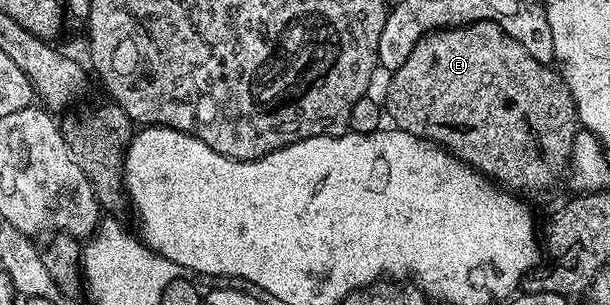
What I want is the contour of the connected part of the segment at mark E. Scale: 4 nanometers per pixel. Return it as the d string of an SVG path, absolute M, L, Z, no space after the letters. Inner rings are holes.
M472 22L466 26L448 26L446 30L432 30L425 34L411 48L411 56L403 60L403 64L398 70L392 71L389 82L389 91L383 97L383 110L394 127L405 130L409 134L414 134L416 138L424 138L425 141L440 144L444 149L450 151L454 158L470 166L478 174L484 174L486 178L492 180L496 185L510 191L525 194L537 194L540 190L549 190L561 177L566 177L571 166L573 157L573 141L579 133L579 123L577 121L577 106L573 103L573 96L569 92L569 86L565 79L550 63L535 60L523 44L517 40L511 40L503 28L499 28L497 22Z

